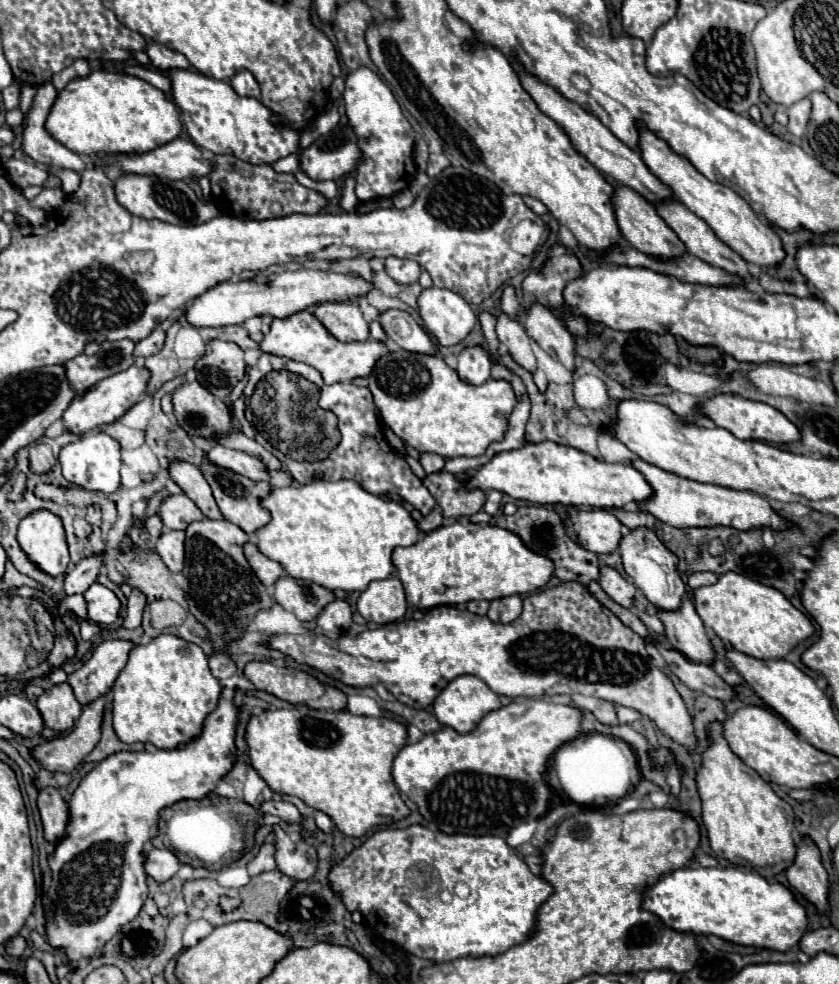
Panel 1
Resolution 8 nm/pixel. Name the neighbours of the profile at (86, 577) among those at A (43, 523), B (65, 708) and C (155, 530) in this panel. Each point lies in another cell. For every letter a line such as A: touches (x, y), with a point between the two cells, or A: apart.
A: touches (66, 570)
B: apart
C: apart

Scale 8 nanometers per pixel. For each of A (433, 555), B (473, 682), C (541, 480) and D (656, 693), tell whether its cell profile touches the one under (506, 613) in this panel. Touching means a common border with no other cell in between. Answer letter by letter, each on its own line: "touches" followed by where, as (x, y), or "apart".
A: touches (506, 596)
B: apart
C: apart
D: touches (512, 620)

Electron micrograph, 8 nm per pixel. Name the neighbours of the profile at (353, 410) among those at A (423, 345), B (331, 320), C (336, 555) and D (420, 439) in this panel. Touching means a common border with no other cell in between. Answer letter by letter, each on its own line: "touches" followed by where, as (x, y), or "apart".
A: apart
B: apart
C: touches (355, 482)
D: touches (375, 407)

